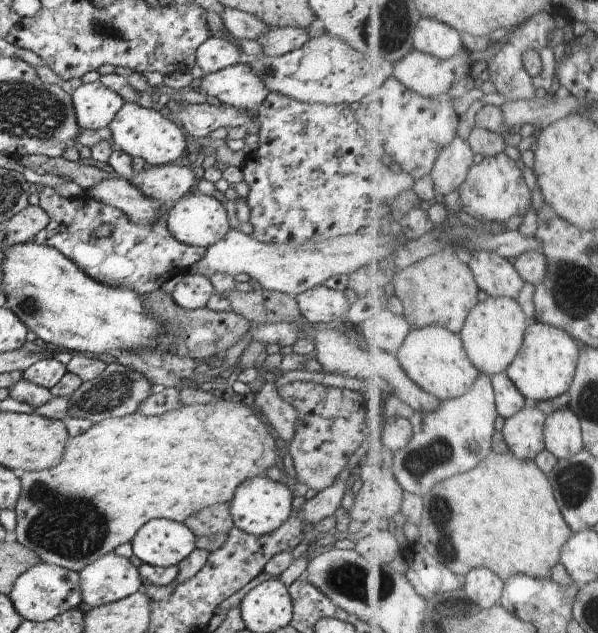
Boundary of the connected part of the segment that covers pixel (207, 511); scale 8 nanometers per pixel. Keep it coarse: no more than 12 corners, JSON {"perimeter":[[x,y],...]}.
{"perimeter":[[215,503],[184,522],[196,537],[234,527],[229,503]]}

